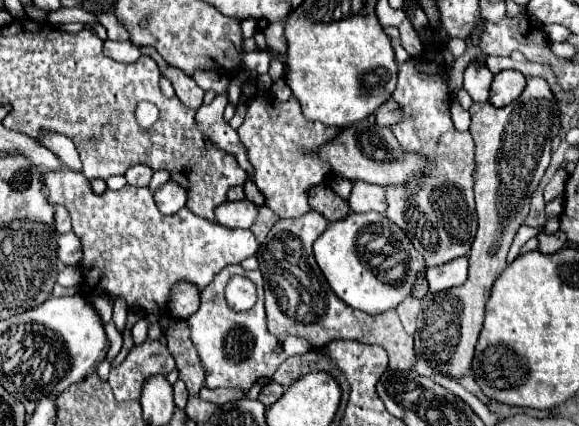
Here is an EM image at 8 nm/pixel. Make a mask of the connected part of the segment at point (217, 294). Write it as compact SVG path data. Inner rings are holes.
M229 265L219 275L215 275L215 281L201 293L201 307L199 311L189 317L189 329L191 329L191 341L199 353L201 365L205 369L205 385L209 389L227 387L227 389L243 389L249 391L259 379L271 379L277 371L277 365L281 365L287 357L299 355L311 349L307 341L301 337L285 337L279 341L275 335L267 331L267 315L265 315L265 297L263 297L263 277L261 271L245 271L241 265ZM233 275L245 275L251 281L255 281L259 299L255 307L247 311L233 311L227 305L225 299L225 287ZM281 343L281 353L273 353L275 347Z

